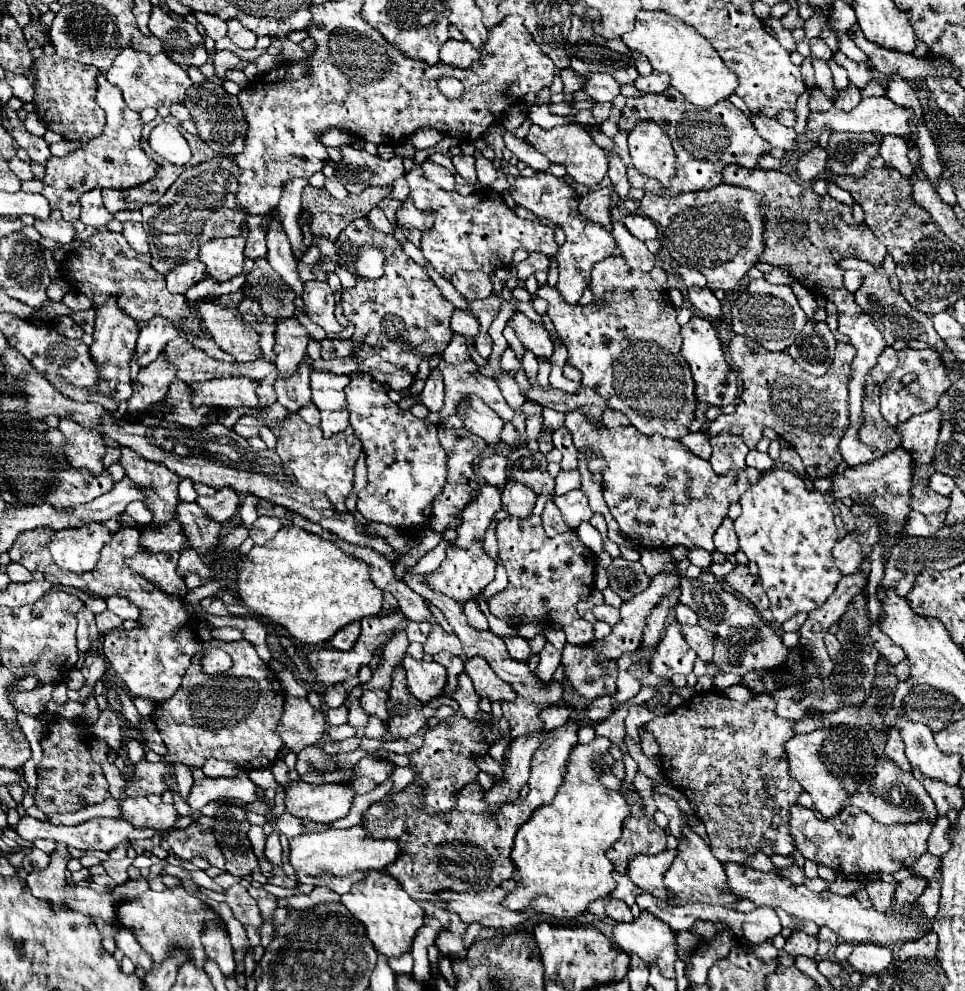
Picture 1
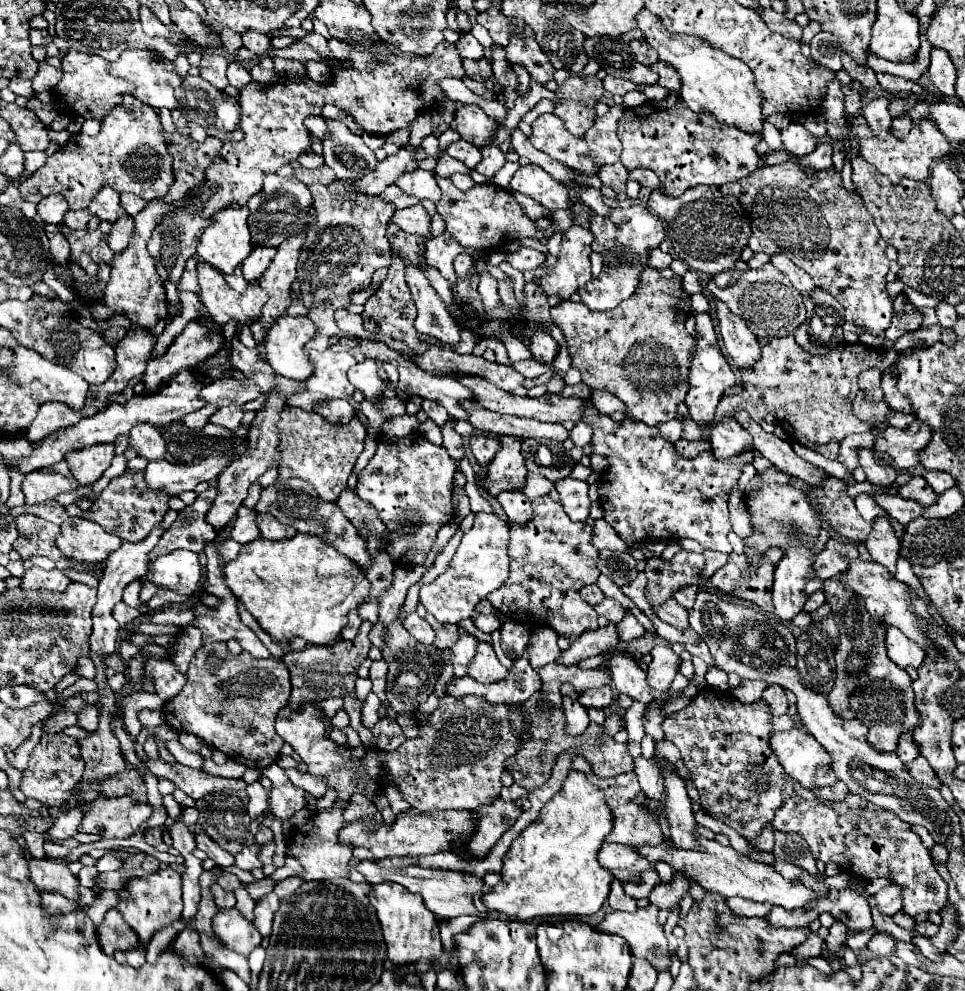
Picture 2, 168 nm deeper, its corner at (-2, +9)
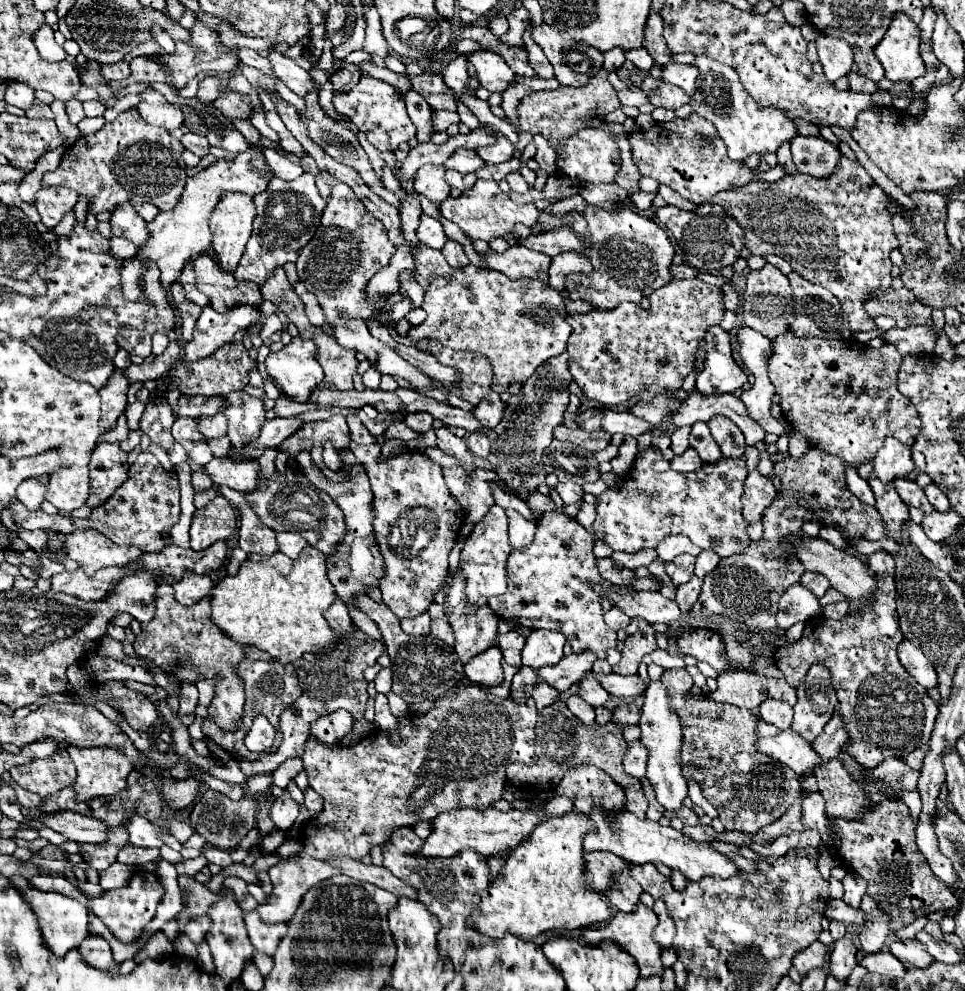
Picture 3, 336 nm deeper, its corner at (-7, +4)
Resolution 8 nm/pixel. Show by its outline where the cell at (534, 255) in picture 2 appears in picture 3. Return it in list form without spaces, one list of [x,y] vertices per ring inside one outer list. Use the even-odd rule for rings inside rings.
[[[509,246],[505,252],[495,252],[495,250],[485,250],[479,252],[483,258],[485,266],[491,270],[497,270],[505,274],[507,278],[519,280],[519,278],[537,278],[545,280],[549,278],[549,266],[551,266],[551,256],[533,252],[525,246]]]

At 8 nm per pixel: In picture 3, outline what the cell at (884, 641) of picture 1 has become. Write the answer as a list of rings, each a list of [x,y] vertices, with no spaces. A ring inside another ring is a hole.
[[[903,640],[899,646],[899,660],[903,668],[923,686],[923,688],[937,688],[939,680],[935,674],[933,664],[927,660],[927,656],[909,640]]]

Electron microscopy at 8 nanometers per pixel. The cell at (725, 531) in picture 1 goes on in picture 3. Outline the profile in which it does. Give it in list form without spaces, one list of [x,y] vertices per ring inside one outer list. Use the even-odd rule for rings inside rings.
[[[753,470],[749,478],[745,480],[745,492],[743,492],[743,514],[749,524],[759,522],[761,514],[767,506],[771,506],[775,496],[775,486],[769,476],[761,474],[759,470]]]

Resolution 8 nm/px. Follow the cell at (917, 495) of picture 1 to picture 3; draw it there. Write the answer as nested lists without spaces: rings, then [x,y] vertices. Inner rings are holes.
[[[895,478],[893,484],[895,484],[895,488],[897,488],[897,494],[901,496],[901,500],[903,500],[907,506],[921,508],[925,514],[927,514],[927,512],[933,512],[933,506],[929,504],[929,500],[925,498],[923,490],[921,490],[913,480]]]

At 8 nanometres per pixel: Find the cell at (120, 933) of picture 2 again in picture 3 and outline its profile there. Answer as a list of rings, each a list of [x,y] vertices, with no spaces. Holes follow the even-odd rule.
[[[87,936],[85,942],[81,942],[81,946],[77,950],[79,950],[81,958],[97,970],[107,970],[113,964],[111,948],[109,948],[107,940],[103,940],[101,936]]]

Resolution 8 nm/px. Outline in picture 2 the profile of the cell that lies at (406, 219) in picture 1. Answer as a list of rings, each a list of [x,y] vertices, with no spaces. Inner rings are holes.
[[[416,169],[412,173],[404,173],[396,179],[396,185],[408,193],[408,195],[414,195],[418,199],[432,199],[434,203],[438,202],[441,198],[441,190],[436,185],[436,179],[432,175],[432,171],[422,171],[422,169]]]

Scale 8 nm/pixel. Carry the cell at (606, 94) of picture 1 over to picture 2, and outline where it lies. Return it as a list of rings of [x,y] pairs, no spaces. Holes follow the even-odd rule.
[[[606,75],[602,83],[604,83],[604,89],[606,89],[608,93],[612,93],[612,95],[624,95],[624,93],[636,89],[636,85],[634,85],[632,81],[620,79],[620,77],[612,77],[612,75]]]

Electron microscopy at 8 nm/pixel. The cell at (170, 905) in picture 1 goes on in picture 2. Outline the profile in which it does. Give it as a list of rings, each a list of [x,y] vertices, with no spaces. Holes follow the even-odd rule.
[[[164,869],[148,877],[134,877],[126,885],[128,885],[128,893],[124,893],[124,889],[120,891],[122,901],[116,905],[116,909],[124,915],[128,925],[140,935],[142,939],[140,945],[146,947],[158,929],[174,923],[174,917],[180,917],[182,911],[180,873],[174,869]]]

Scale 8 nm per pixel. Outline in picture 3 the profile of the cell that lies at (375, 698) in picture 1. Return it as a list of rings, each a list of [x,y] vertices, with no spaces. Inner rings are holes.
[[[383,668],[377,678],[375,678],[375,688],[377,692],[381,694],[387,694],[391,690],[391,684],[393,684],[393,678],[391,678],[391,668]]]

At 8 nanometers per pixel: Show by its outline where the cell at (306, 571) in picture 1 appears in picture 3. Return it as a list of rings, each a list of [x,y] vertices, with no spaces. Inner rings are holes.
[[[307,546],[307,550],[303,550],[295,560],[287,558],[281,552],[275,552],[271,556],[253,554],[241,564],[237,576],[221,578],[213,588],[211,596],[211,622],[225,636],[233,638],[243,646],[255,646],[281,664],[289,664],[301,658],[303,654],[319,654],[335,642],[335,634],[333,630],[329,630],[329,624],[323,618],[323,610],[333,604],[337,594],[327,578],[325,556],[317,554],[317,550],[313,550],[311,546]]]

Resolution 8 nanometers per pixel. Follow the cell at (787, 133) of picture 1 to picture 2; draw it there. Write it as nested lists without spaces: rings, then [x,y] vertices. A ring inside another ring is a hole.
[[[790,123],[788,127],[780,129],[780,135],[782,135],[784,149],[796,157],[812,153],[818,145],[816,137],[810,131],[806,131],[804,125],[798,125],[798,123]]]

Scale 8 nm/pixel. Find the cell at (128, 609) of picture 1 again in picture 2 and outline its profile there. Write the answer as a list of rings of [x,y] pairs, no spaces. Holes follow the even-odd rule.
[[[174,549],[166,555],[156,557],[148,563],[146,573],[146,593],[141,597],[146,603],[154,596],[157,587],[166,587],[170,591],[192,597],[200,589],[202,565],[198,555],[184,549]]]

